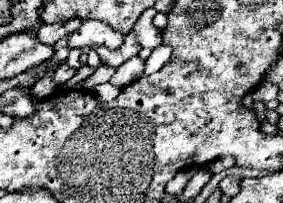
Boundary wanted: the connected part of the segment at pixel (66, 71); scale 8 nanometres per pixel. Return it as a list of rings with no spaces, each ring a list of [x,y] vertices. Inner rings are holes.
[[[62,63],[56,73],[54,73],[54,83],[56,85],[64,85],[68,79],[72,79],[76,75],[76,69],[72,69],[68,63]]]

